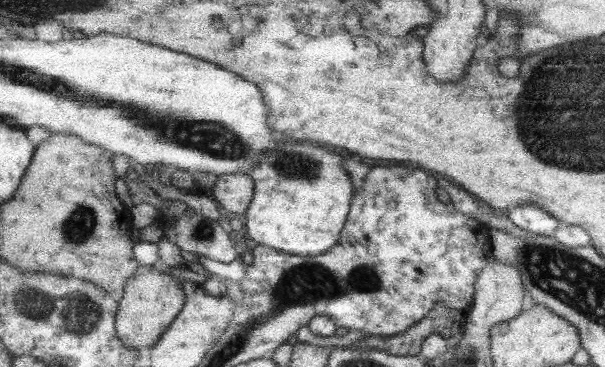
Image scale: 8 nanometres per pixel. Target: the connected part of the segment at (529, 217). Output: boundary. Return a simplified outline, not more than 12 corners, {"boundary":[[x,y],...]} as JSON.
{"boundary":[[540,205],[512,207],[523,229],[553,236],[563,222]]}

